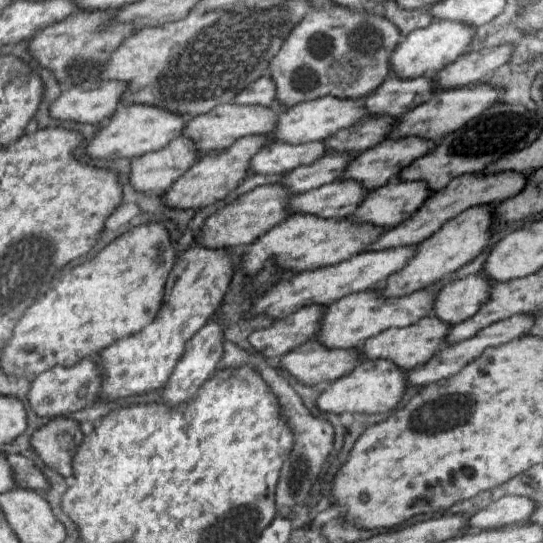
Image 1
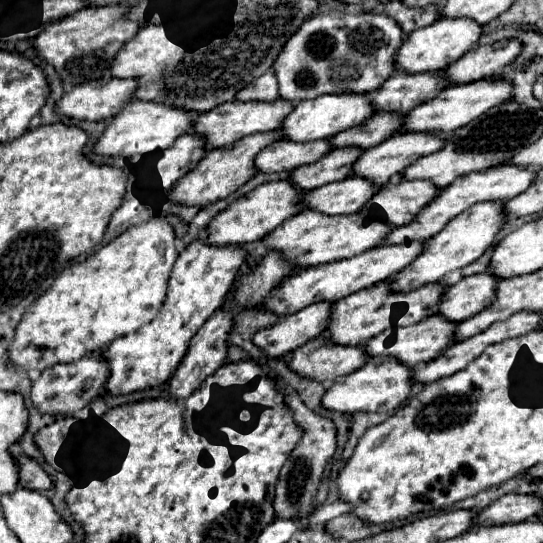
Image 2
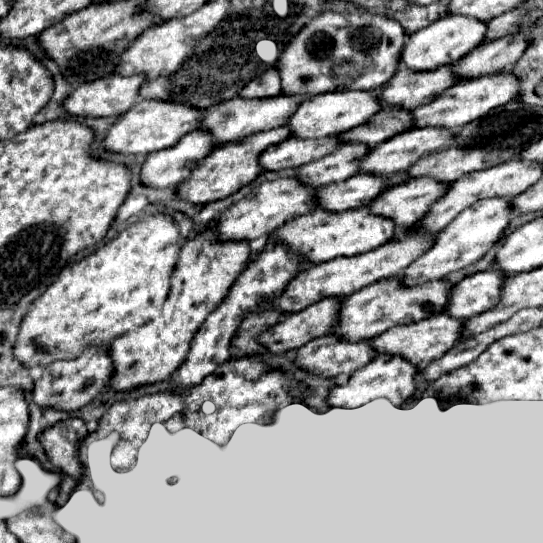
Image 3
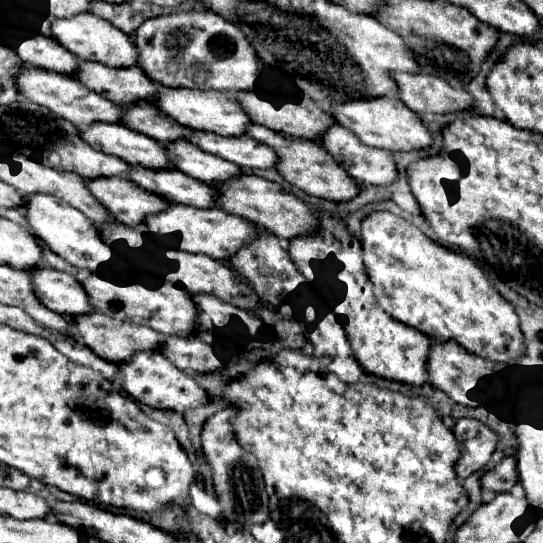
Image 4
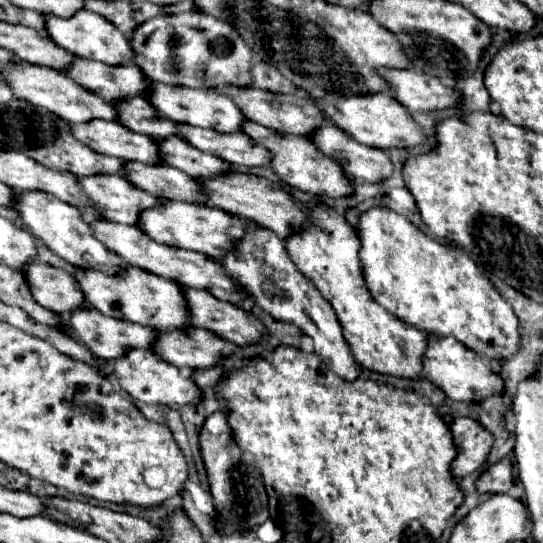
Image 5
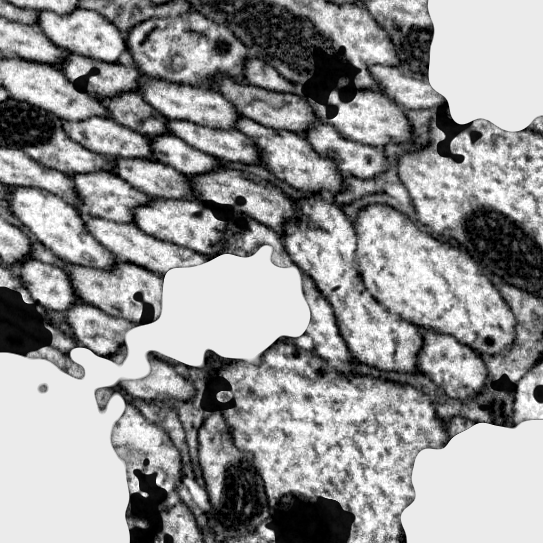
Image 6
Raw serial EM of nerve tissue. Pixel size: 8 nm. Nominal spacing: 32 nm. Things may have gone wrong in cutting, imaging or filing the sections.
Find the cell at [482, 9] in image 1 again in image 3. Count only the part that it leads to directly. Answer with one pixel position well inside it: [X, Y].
[485, 1]

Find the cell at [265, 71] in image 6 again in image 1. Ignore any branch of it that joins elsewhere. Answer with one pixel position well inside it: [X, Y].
[260, 94]

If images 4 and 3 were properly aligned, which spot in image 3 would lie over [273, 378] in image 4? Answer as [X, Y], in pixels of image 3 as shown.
[269, 378]

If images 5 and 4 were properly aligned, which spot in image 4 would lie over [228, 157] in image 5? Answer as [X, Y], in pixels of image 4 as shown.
[228, 157]

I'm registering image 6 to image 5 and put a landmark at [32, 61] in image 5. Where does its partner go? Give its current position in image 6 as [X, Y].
[32, 61]

